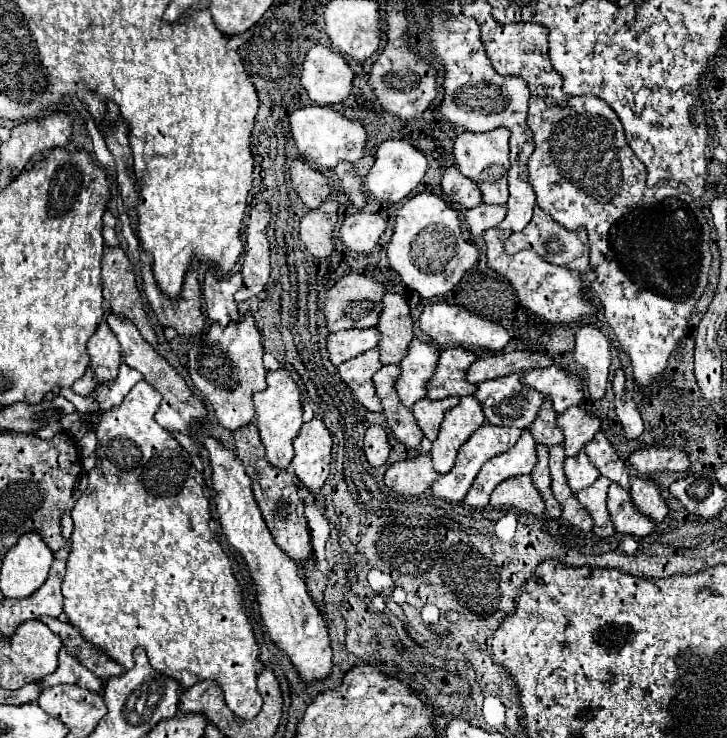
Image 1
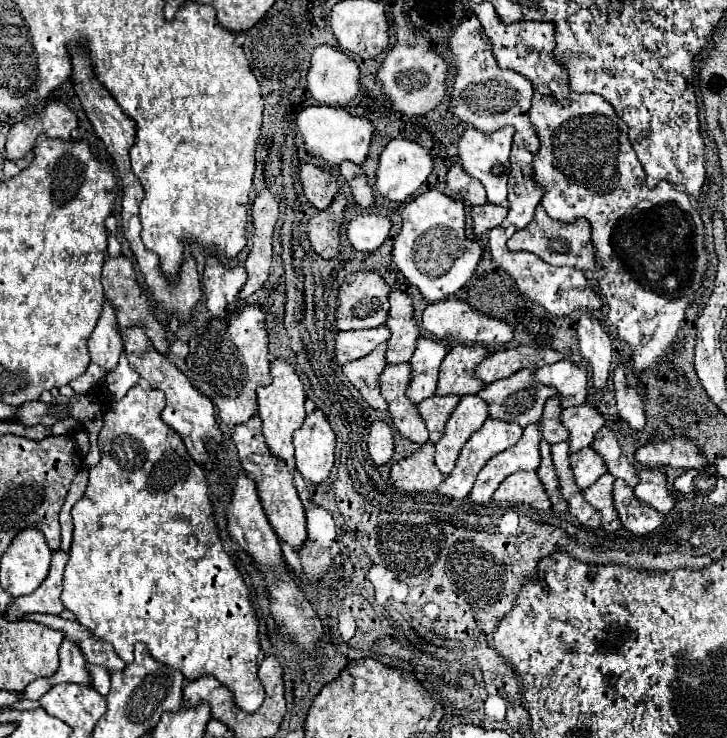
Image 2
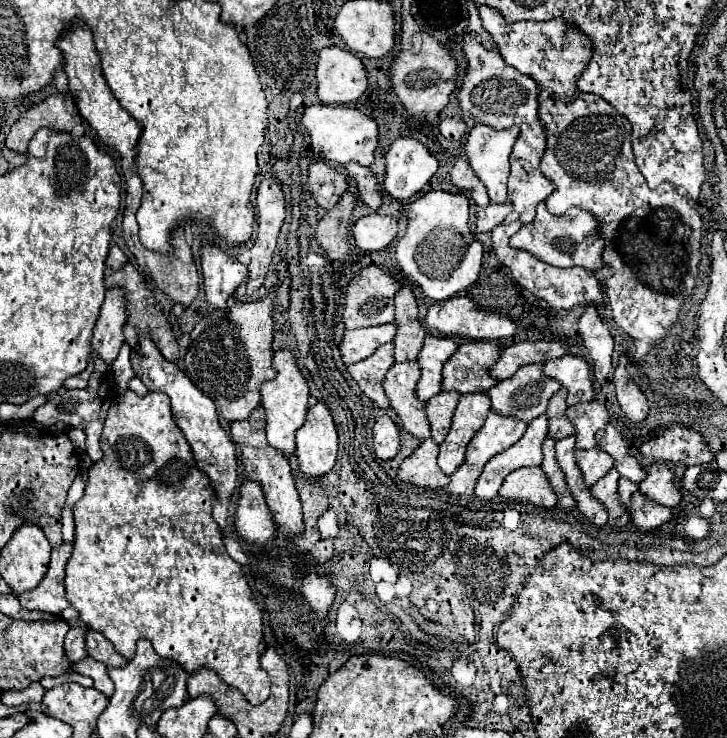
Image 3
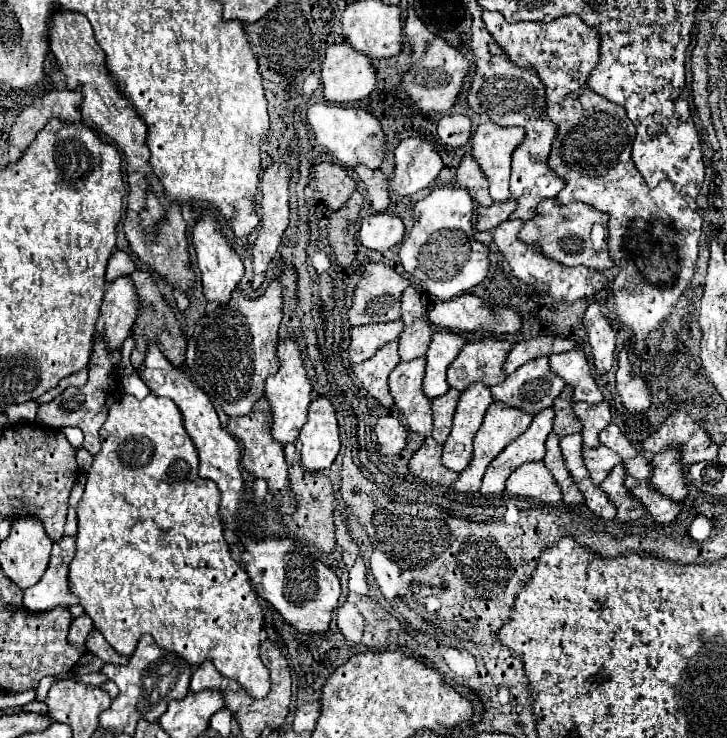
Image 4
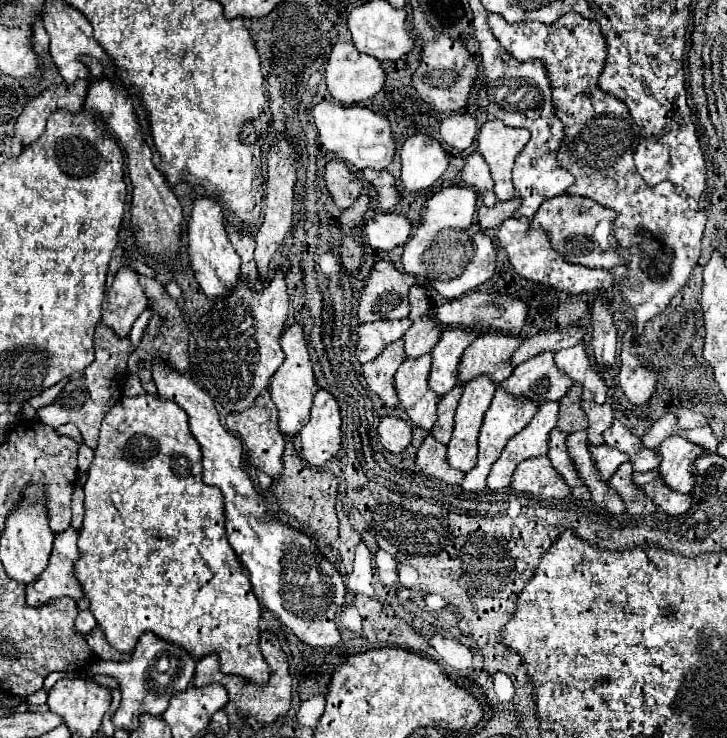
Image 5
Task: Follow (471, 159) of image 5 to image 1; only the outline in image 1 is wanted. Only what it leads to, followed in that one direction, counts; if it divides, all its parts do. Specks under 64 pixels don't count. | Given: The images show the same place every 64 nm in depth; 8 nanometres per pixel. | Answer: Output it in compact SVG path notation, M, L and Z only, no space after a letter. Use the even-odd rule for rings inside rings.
M452 166L444 172L440 186L442 186L444 198L452 206L468 210L468 208L474 208L474 206L482 204L482 194L478 194L476 182L470 182L470 178L462 176L456 166Z

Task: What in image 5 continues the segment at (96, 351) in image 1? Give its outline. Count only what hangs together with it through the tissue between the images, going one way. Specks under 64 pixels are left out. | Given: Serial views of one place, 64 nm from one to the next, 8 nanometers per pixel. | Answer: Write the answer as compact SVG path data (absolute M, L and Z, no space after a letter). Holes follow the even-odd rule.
M122 266L114 276L114 284L106 292L106 306L102 312L102 324L112 328L116 336L126 338L134 320L146 310L146 296L138 284L138 274Z

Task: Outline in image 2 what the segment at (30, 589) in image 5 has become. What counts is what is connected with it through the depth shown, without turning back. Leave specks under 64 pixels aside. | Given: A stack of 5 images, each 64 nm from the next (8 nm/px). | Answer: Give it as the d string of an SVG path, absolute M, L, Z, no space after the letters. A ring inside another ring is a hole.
M62 550L54 552L50 574L42 582L42 586L38 586L38 590L34 594L14 598L8 604L8 610L4 612L4 618L8 622L18 622L26 614L60 614L64 610L62 600L60 600L60 594L62 594L60 584L62 584L62 574L64 574L66 560L68 560L66 552L62 552Z

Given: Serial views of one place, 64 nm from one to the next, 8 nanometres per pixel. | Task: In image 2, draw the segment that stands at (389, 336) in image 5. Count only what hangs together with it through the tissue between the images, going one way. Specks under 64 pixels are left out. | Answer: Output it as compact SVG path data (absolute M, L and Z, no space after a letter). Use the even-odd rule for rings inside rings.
M384 326L370 328L370 330L338 332L334 354L340 364L346 364L350 360L370 354L378 344L386 342L386 338L388 338L388 330Z

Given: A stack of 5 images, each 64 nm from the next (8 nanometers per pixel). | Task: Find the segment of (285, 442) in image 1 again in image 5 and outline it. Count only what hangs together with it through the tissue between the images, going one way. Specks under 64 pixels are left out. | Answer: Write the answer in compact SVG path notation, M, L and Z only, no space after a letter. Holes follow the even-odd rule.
M294 324L290 326L282 338L280 338L282 352L286 356L284 364L276 370L276 374L270 380L268 392L272 396L272 402L278 408L278 426L282 436L296 436L308 422L310 416L310 406L312 406L312 388L314 388L314 372L312 372L312 362L304 344L304 332L302 326Z

